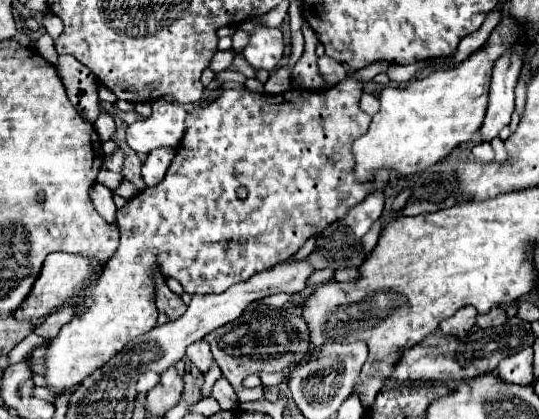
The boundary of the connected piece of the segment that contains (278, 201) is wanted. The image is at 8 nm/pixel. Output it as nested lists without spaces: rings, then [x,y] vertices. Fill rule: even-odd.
[[[347,77],[343,81],[339,81],[335,87],[331,89],[325,89],[325,91],[307,91],[307,89],[289,89],[281,95],[269,95],[269,93],[253,93],[253,91],[247,91],[247,89],[241,89],[241,91],[223,91],[223,95],[219,99],[215,99],[213,103],[209,103],[207,107],[199,109],[195,107],[189,117],[187,117],[187,123],[185,123],[185,135],[179,143],[179,149],[185,149],[181,153],[175,155],[165,179],[155,185],[155,187],[147,187],[143,193],[135,195],[133,199],[129,199],[125,203],[125,207],[121,207],[117,211],[117,227],[119,227],[119,233],[121,233],[121,245],[117,247],[115,255],[111,257],[111,261],[107,261],[107,265],[103,267],[103,273],[97,281],[93,281],[93,285],[89,285],[85,289],[85,297],[83,301],[79,301],[79,311],[75,313],[75,317],[71,319],[71,323],[63,325],[63,329],[59,331],[59,335],[49,343],[47,347],[47,355],[43,357],[43,367],[45,367],[45,375],[43,379],[47,381],[47,389],[53,393],[53,397],[57,399],[59,395],[63,395],[67,389],[71,389],[73,385],[77,385],[79,381],[83,381],[89,373],[93,373],[95,369],[99,369],[101,365],[105,365],[115,353],[119,353],[125,343],[129,343],[131,339],[151,331],[155,325],[157,325],[157,307],[155,307],[155,287],[151,283],[151,279],[147,277],[147,271],[151,269],[157,269],[161,271],[163,275],[169,275],[169,277],[175,277],[177,281],[181,281],[183,289],[187,293],[223,293],[225,289],[229,289],[231,285],[235,283],[243,283],[243,281],[249,281],[255,273],[261,273],[263,269],[269,269],[277,263],[283,263],[287,261],[309,237],[317,235],[321,229],[325,229],[327,225],[331,225],[333,221],[341,219],[347,215],[347,211],[355,205],[359,205],[361,201],[365,201],[365,197],[369,193],[375,193],[375,191],[383,191],[387,187],[387,181],[389,181],[389,175],[387,171],[379,171],[375,175],[373,181],[367,181],[365,185],[357,183],[355,177],[353,177],[353,155],[351,155],[351,145],[353,141],[363,135],[369,127],[369,121],[371,117],[361,111],[359,107],[359,97],[363,95],[363,85],[353,79],[353,77]],[[239,187],[245,187],[247,189],[247,199],[239,199],[237,197],[237,189]]]

